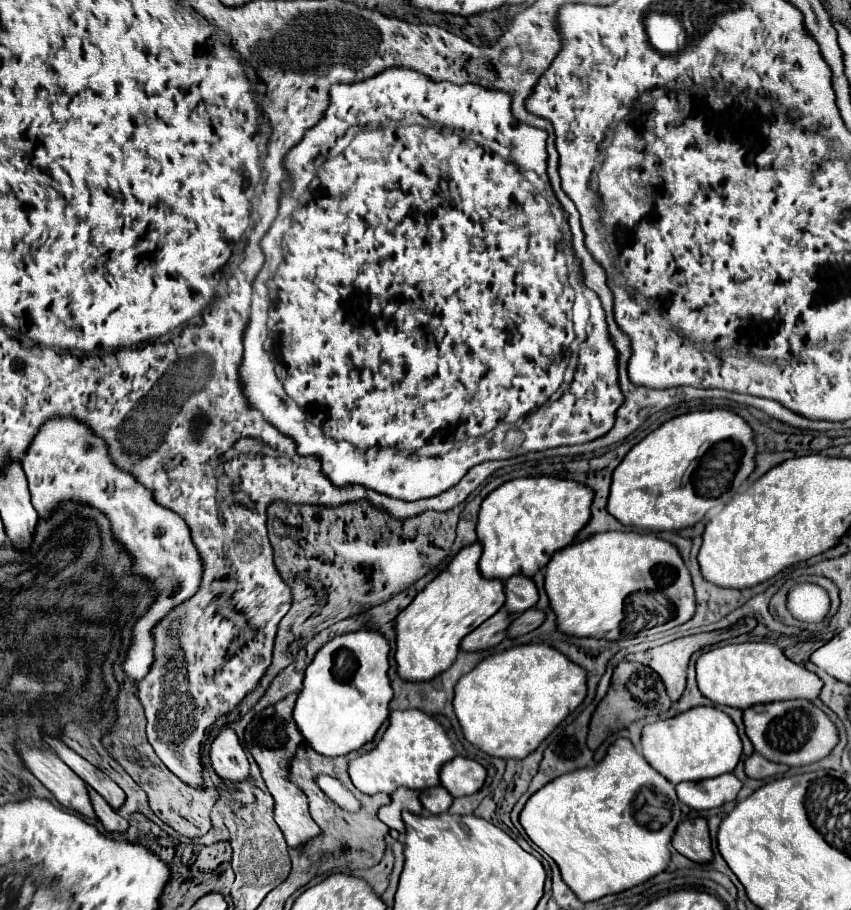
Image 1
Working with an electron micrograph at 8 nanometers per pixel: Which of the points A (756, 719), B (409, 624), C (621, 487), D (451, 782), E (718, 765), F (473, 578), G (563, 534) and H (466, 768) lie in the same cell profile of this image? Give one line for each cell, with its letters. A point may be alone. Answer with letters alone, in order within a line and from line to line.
A
B F
C
D H
E
G

